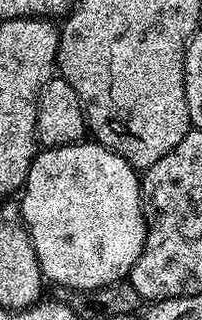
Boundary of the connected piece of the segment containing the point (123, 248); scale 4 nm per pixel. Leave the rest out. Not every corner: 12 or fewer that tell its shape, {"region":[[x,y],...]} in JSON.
{"region":[[93,140],[39,149],[20,191],[43,279],[121,282],[139,175]]}

